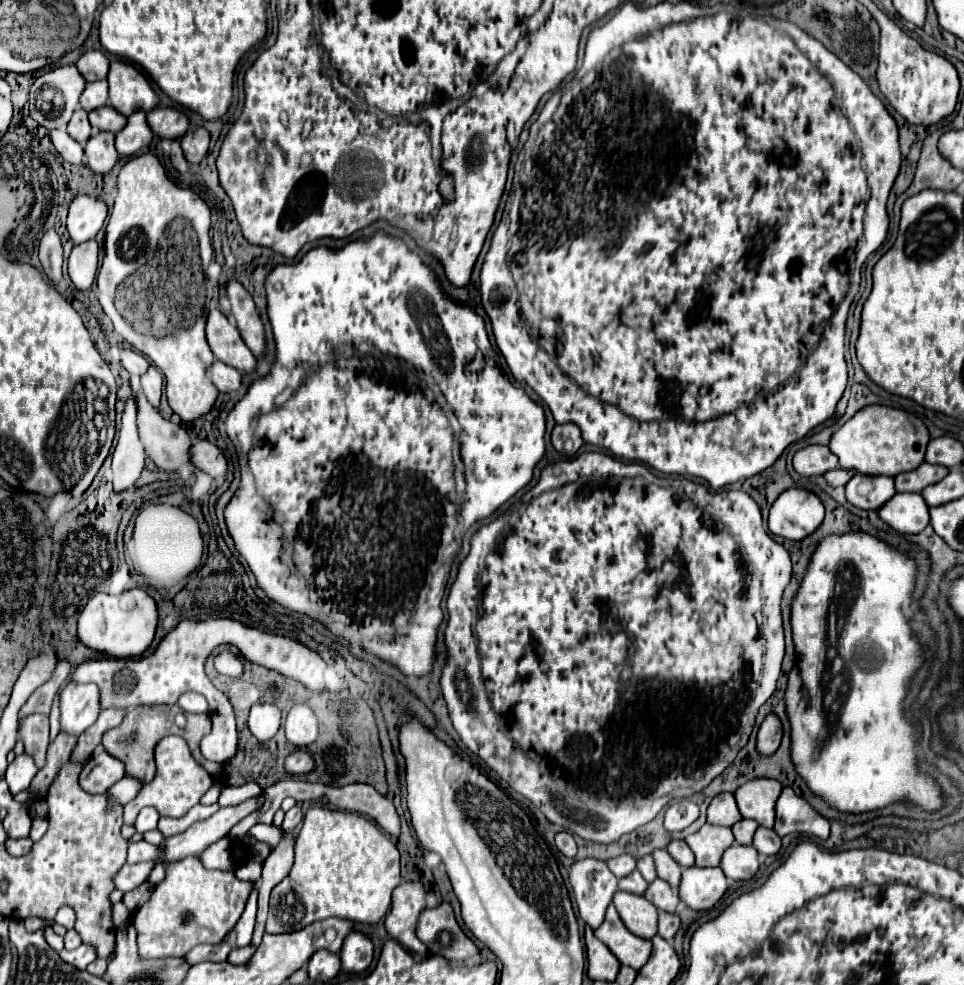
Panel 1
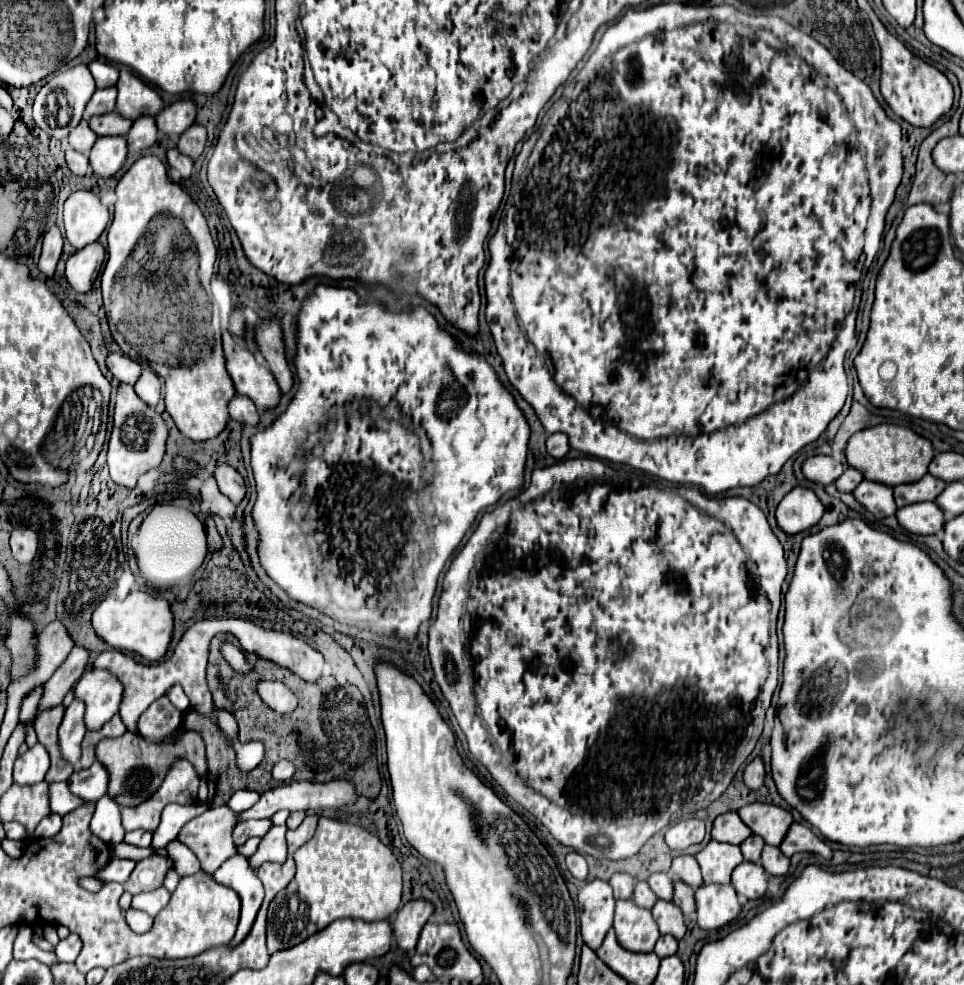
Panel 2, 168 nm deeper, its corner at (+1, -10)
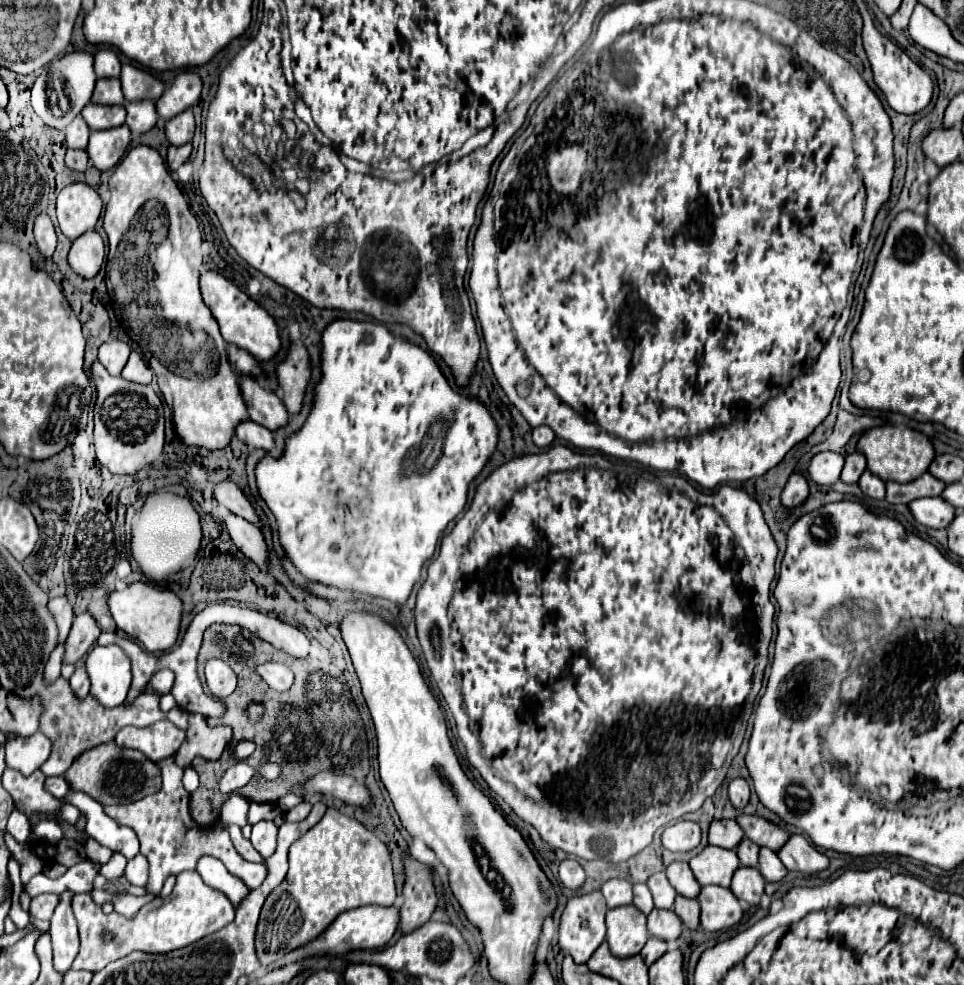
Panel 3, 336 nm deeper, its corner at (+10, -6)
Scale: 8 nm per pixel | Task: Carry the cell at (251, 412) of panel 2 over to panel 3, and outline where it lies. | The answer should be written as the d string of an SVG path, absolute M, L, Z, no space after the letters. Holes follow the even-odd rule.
M246 420L246 422L240 422L236 426L236 436L248 444L250 448L264 448L264 450L272 450L274 446L274 440L272 440L272 432L252 420Z

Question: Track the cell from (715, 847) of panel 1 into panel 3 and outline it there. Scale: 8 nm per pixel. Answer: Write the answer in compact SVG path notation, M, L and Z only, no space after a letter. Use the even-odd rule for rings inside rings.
M708 844L700 854L690 860L690 868L700 882L700 886L718 884L728 888L734 870L740 866L740 860L734 850L724 850L720 846Z

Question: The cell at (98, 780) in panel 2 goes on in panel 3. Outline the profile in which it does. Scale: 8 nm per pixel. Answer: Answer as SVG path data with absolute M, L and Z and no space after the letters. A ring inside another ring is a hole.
M56 776L56 778L46 778L46 790L56 796L56 798L64 798L70 792L70 784L64 776Z

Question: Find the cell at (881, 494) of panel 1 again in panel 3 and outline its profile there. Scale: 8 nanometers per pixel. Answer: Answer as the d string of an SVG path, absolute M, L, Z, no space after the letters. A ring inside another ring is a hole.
M864 470L864 474L860 476L858 486L860 486L860 490L862 490L866 496L870 496L870 498L874 498L874 500L882 500L884 494L886 494L884 482L882 482L878 476L874 476L872 472L868 472L868 470Z

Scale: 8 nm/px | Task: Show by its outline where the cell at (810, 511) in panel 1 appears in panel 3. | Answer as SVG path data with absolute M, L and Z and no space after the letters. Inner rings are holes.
M792 474L790 480L786 482L780 498L782 498L784 508L796 508L796 506L804 504L804 500L808 498L808 482L806 482L806 478L802 474Z

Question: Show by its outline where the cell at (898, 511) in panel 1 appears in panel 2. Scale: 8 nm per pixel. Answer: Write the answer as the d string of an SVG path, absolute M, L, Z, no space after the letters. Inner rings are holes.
M919 502L917 506L905 506L897 510L897 518L899 518L899 524L913 534L937 534L945 526L945 514L935 502Z

